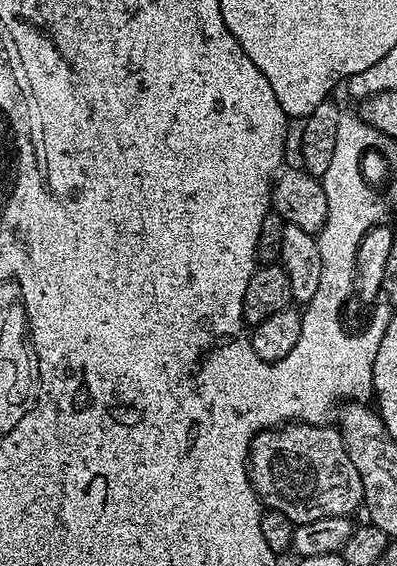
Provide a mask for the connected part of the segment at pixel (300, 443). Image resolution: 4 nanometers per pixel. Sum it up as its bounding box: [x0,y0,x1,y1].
[248,423,364,525]

